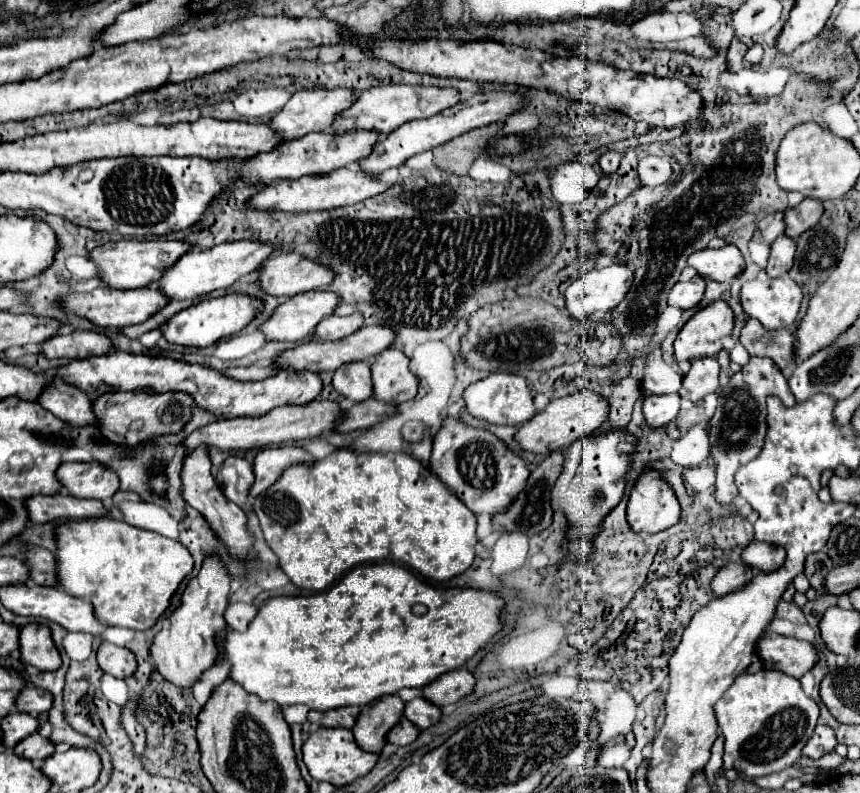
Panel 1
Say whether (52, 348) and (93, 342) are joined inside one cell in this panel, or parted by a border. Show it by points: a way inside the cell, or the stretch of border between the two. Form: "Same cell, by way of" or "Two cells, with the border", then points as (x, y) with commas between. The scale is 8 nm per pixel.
Same cell, by way of (51, 347)

